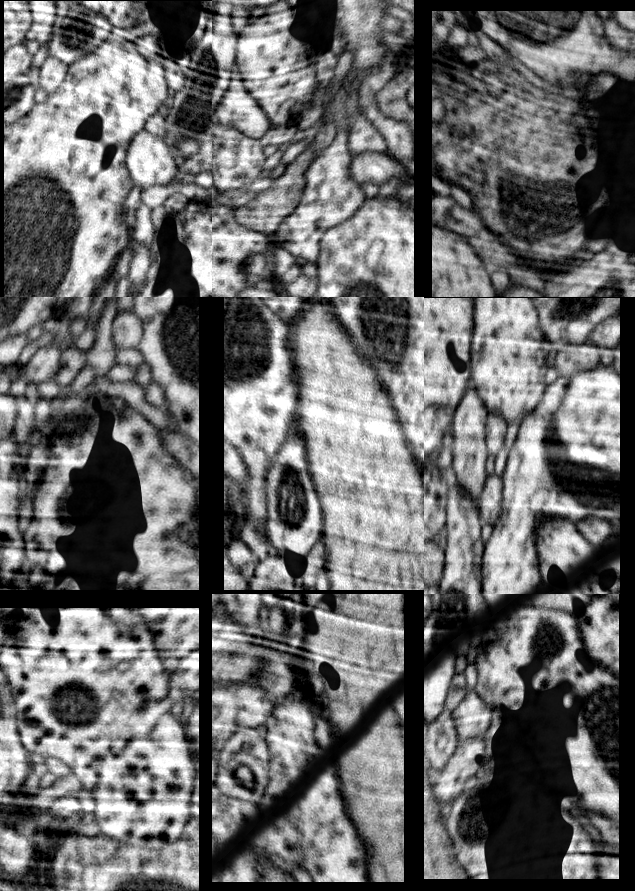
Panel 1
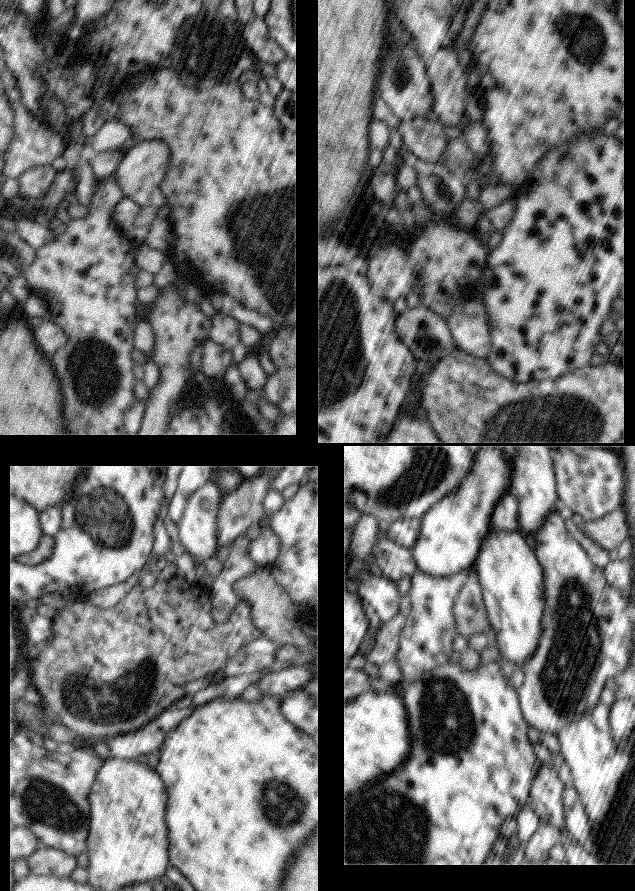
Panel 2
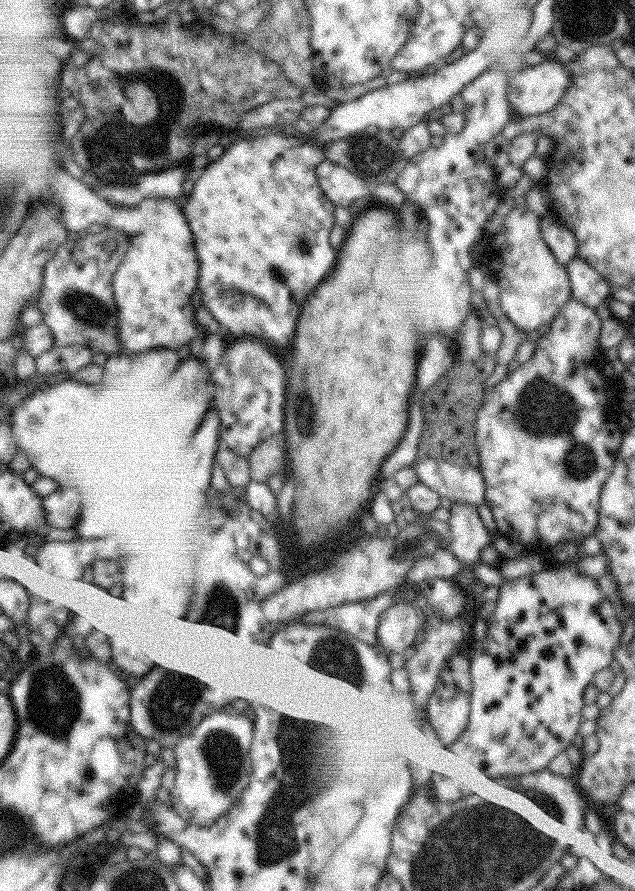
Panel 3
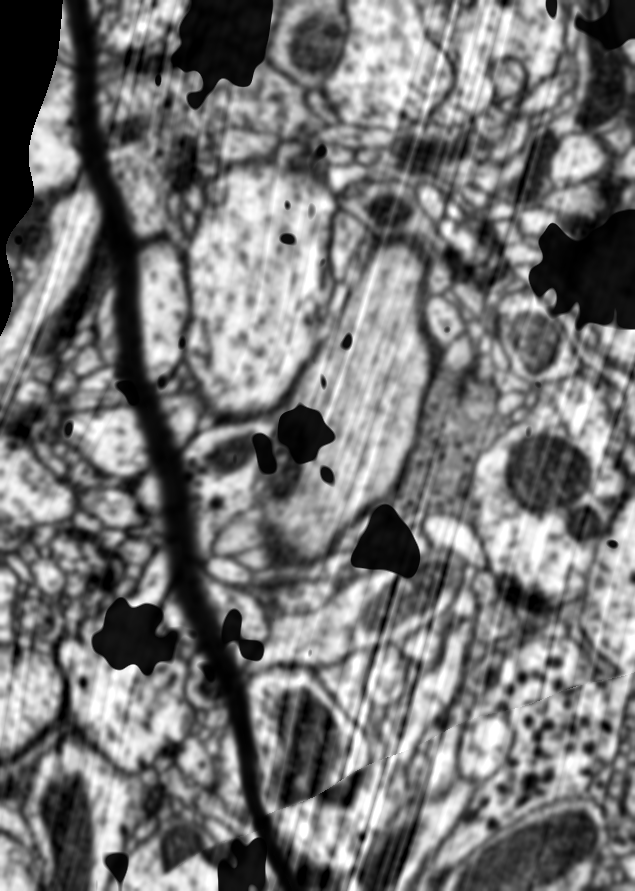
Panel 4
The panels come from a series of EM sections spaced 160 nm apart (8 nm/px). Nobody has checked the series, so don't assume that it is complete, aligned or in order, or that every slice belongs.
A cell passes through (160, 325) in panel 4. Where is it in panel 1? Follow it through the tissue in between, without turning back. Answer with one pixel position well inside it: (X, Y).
(507, 357)

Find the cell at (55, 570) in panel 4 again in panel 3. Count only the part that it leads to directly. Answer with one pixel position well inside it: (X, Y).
(12, 598)

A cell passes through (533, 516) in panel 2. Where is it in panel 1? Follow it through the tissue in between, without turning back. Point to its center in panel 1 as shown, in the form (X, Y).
(469, 451)

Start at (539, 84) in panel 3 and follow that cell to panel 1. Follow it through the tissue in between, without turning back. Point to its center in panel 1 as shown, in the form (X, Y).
(151, 160)

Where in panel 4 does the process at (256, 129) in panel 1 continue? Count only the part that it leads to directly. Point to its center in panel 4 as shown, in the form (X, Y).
(531, 30)

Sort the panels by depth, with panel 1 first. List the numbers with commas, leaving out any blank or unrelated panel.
1, 2, 3, 4

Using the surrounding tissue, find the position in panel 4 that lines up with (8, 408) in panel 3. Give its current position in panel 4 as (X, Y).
(34, 414)

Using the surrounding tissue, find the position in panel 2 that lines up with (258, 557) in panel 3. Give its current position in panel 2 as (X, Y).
(630, 622)

